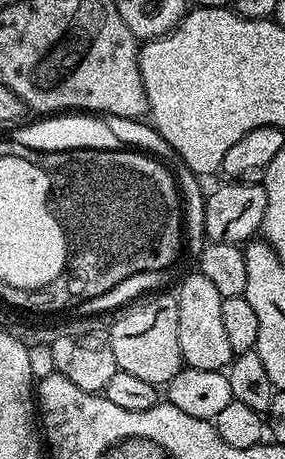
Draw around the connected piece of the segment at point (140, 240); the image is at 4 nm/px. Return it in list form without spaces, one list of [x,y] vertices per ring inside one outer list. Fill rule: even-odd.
[[[87,147],[84,151],[41,151],[31,156],[46,179],[46,191],[54,189],[54,197],[46,207],[50,211],[52,205],[54,217],[68,233],[68,259],[62,259],[62,273],[43,288],[48,295],[46,306],[76,305],[83,299],[98,297],[134,274],[171,268],[179,257],[185,234],[176,176],[159,158],[135,150],[95,151]]]

